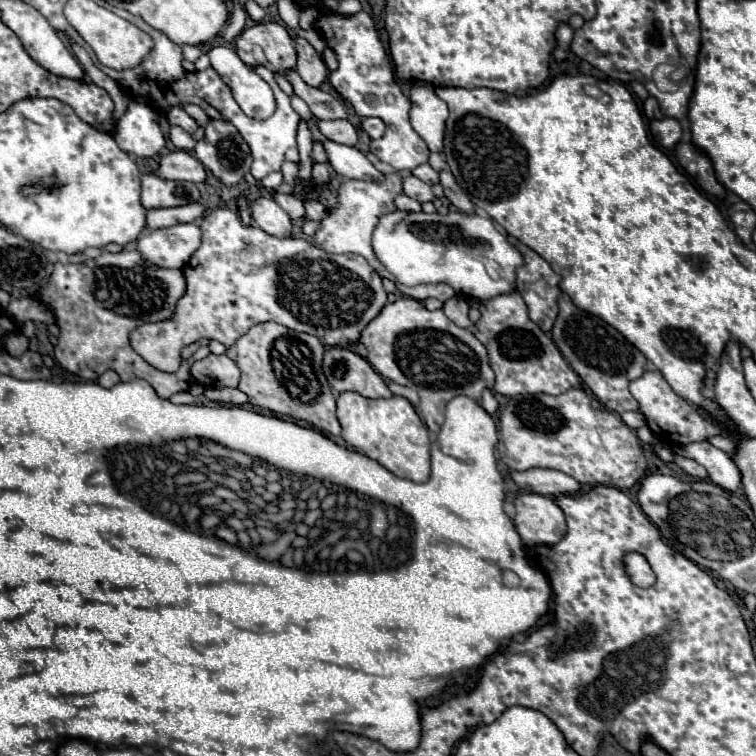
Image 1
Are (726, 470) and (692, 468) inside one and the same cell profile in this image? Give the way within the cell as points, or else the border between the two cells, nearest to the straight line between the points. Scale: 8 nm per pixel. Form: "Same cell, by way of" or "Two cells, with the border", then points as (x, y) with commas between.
Two cells, with the border (674, 454), (691, 458), (691, 460), (695, 460), (695, 462), (704, 466), (708, 472), (708, 479)

